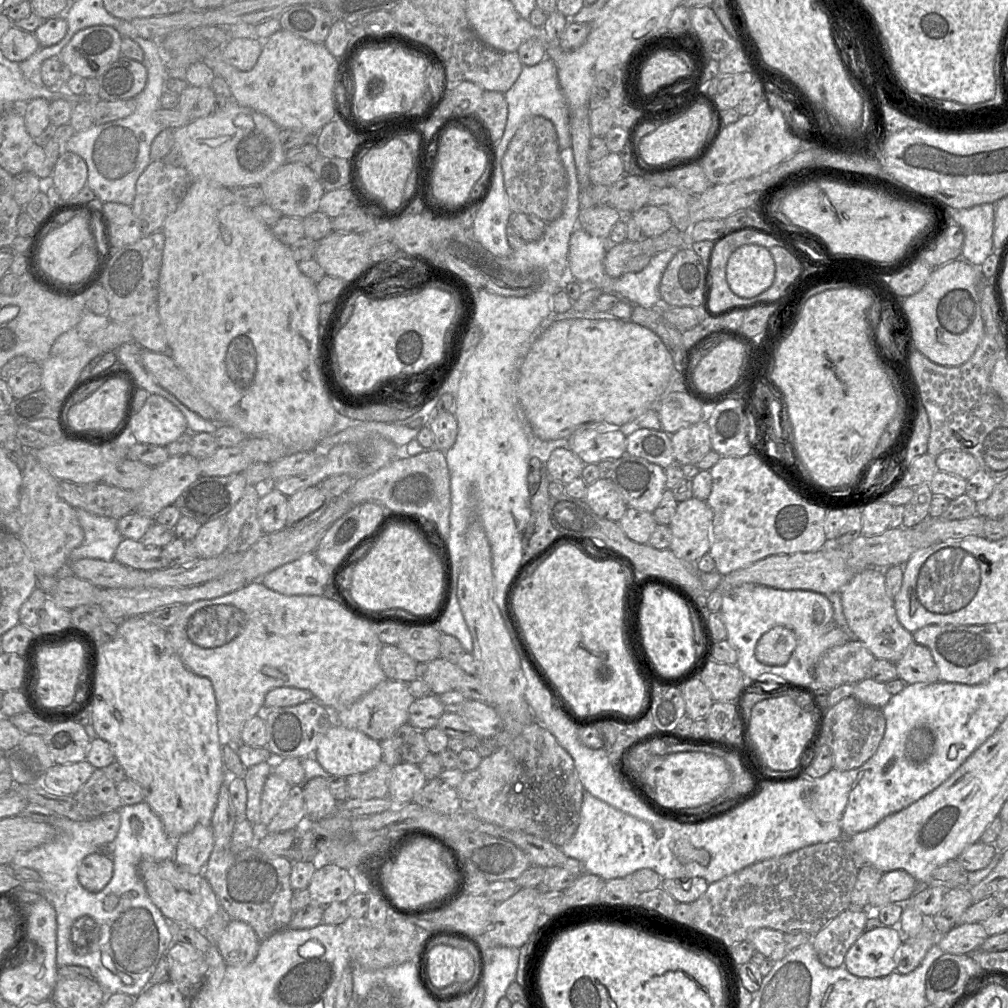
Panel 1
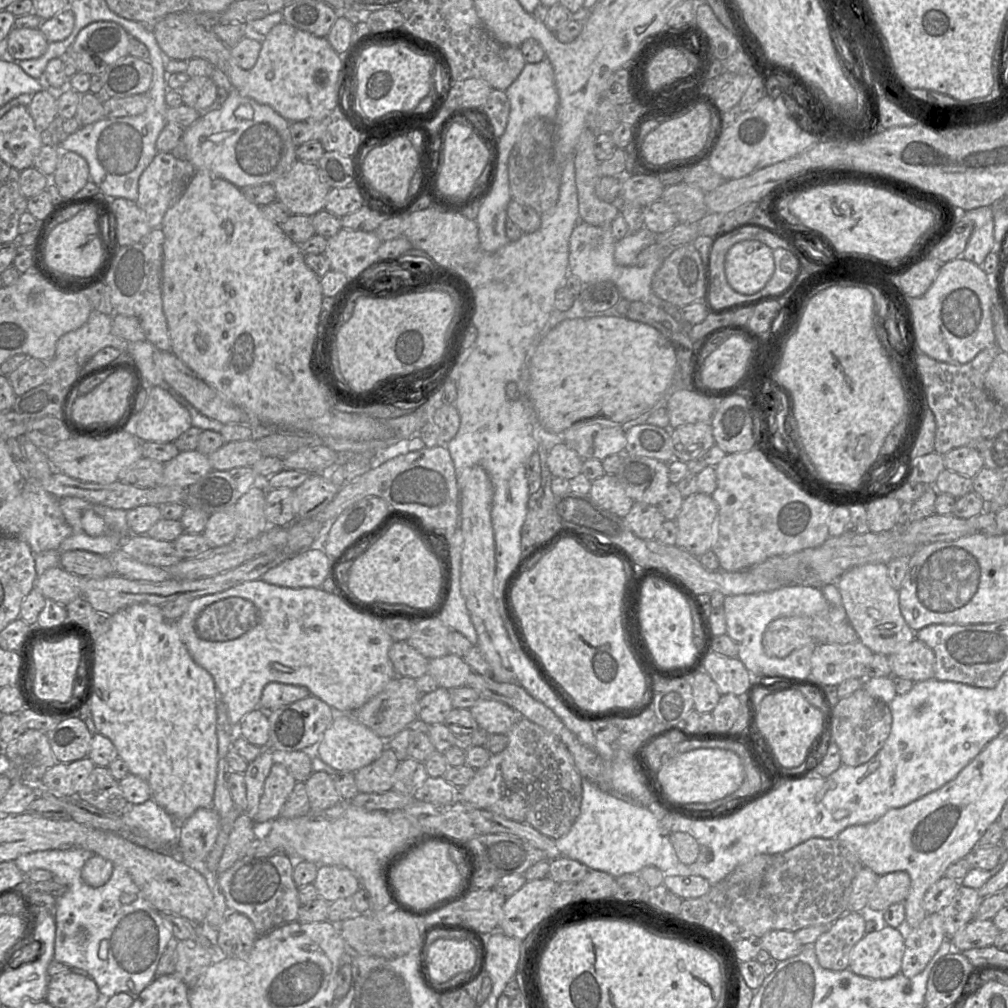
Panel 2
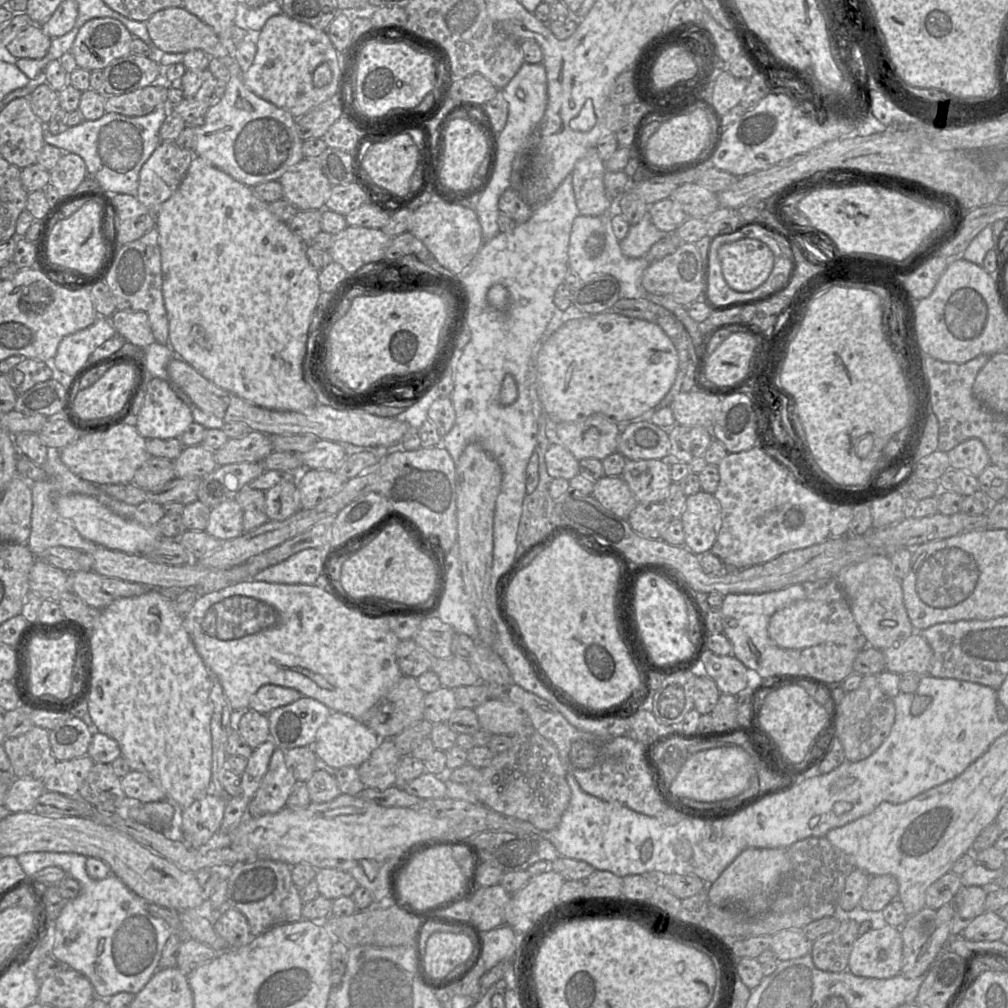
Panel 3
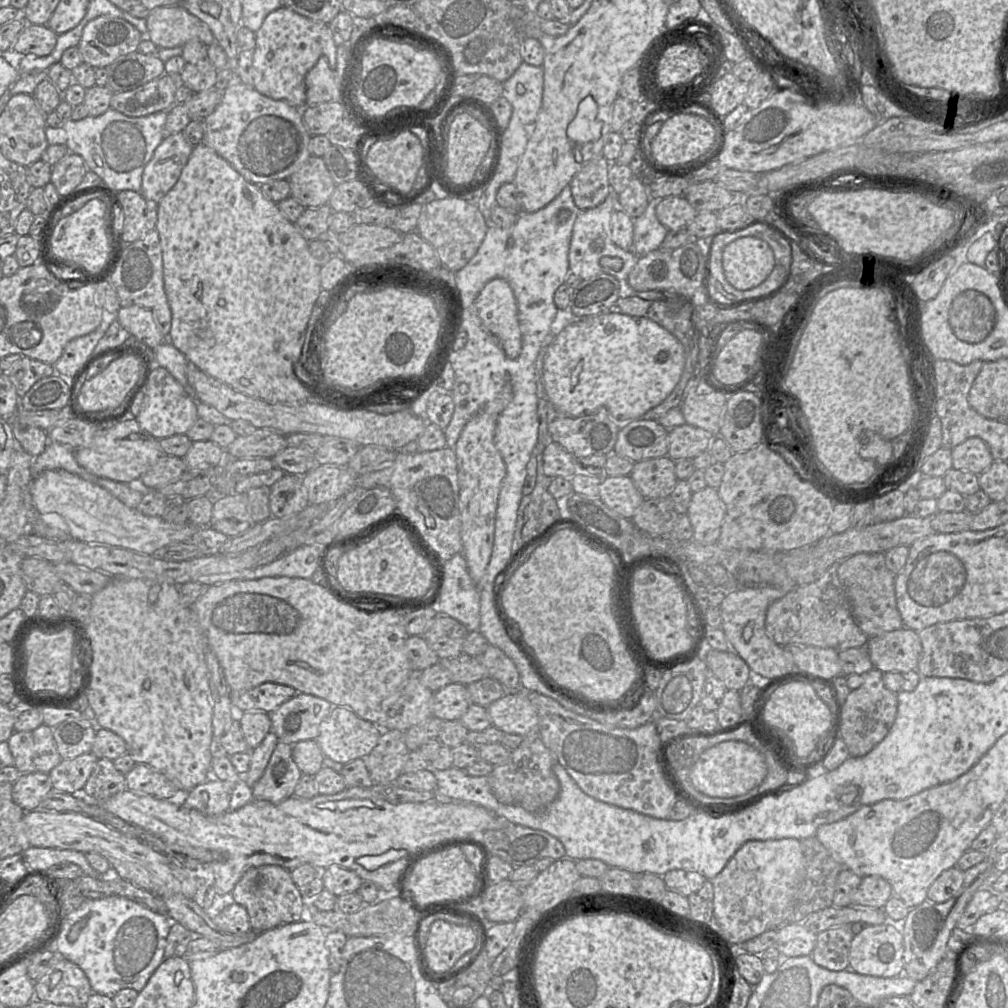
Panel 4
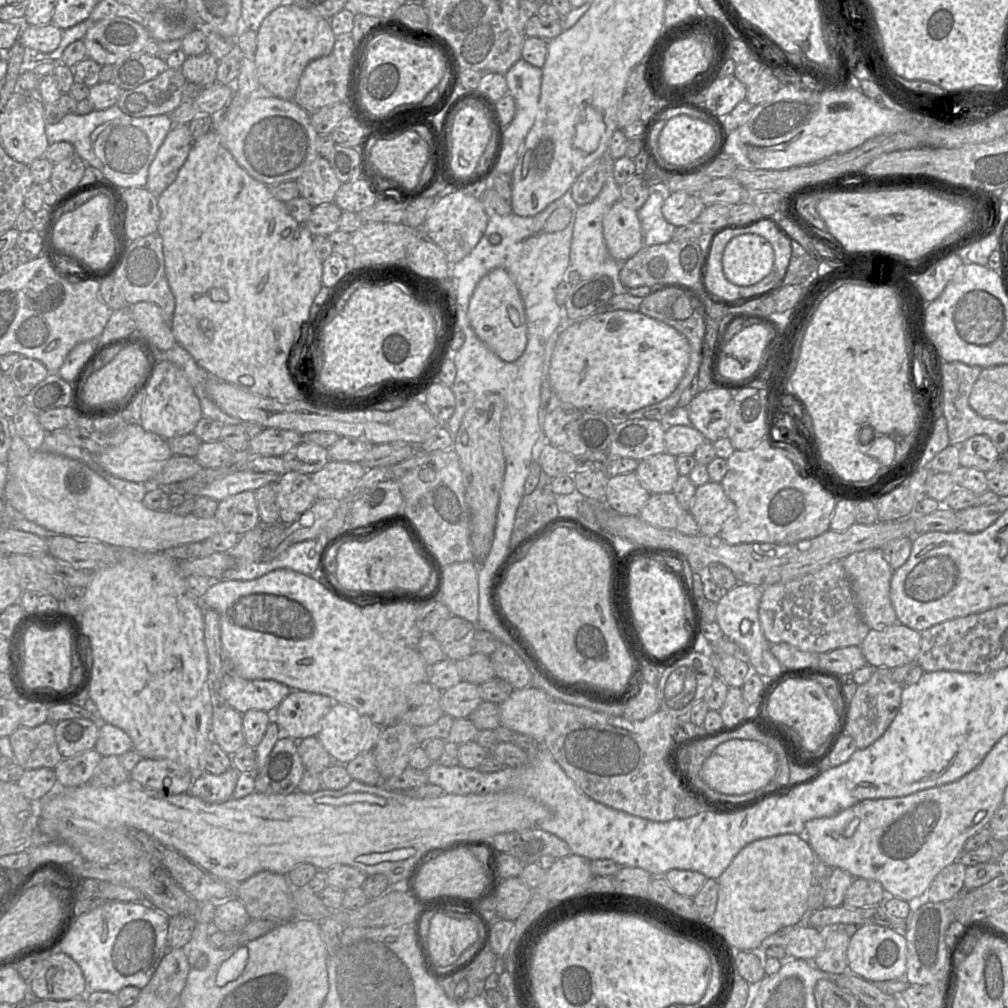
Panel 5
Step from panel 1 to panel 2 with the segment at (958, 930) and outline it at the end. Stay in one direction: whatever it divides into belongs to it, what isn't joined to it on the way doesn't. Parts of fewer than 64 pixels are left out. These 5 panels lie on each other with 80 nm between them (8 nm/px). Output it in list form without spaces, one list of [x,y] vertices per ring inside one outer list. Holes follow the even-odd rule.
[[[973,919],[951,938],[951,942],[956,951],[988,947],[993,945],[1000,932],[993,920]]]

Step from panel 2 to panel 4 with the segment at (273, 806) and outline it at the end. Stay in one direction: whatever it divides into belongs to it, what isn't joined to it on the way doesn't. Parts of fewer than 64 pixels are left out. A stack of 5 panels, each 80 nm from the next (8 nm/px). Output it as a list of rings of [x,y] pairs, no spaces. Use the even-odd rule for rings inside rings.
[[[279,741],[261,778],[253,786],[253,800],[278,804],[294,796],[301,771],[292,758],[292,746]]]

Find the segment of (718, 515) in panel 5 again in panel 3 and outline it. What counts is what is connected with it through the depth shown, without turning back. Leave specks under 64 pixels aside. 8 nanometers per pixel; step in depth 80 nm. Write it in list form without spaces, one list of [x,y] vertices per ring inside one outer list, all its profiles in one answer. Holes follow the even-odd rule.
[[[699,491],[687,497],[680,520],[685,534],[685,544],[696,555],[702,555],[711,550],[720,525],[720,505],[713,494]]]

